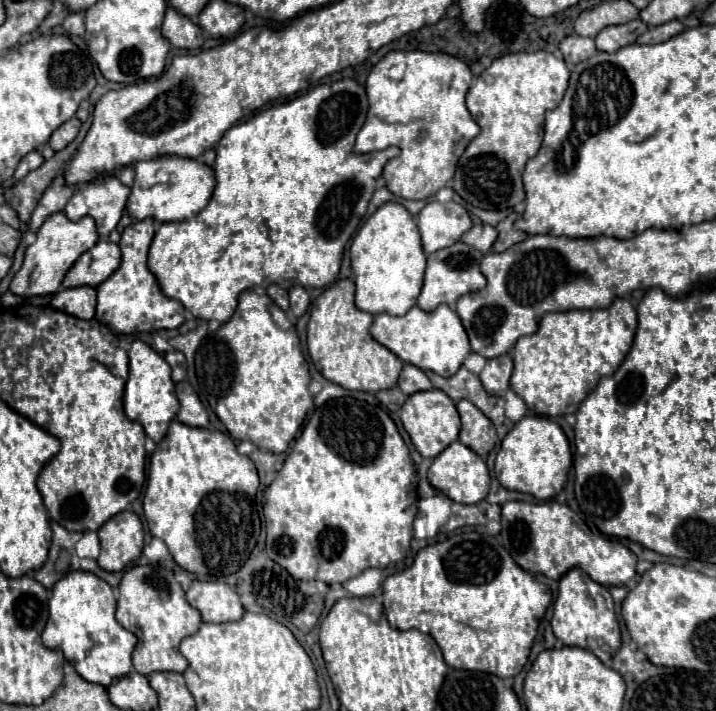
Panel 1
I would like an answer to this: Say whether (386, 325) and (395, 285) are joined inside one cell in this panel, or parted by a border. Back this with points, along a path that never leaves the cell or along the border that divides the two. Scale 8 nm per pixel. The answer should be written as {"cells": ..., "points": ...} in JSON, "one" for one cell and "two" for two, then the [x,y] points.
{"cells":"two","points":[[374,317],[384,313],[390,314],[391,316],[404,316],[413,306],[417,305]]}

